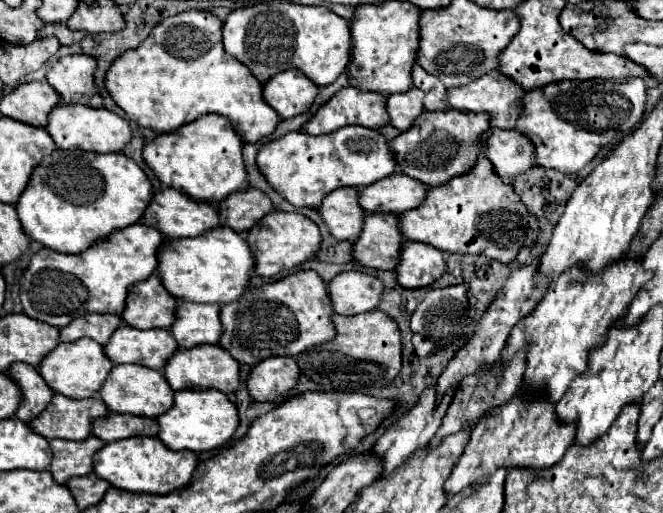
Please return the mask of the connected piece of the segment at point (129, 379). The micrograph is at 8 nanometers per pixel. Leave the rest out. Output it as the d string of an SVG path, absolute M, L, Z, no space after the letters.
M120 364L114 366L108 374L104 386L100 388L100 396L110 412L118 414L134 414L134 416L148 416L158 418L160 414L168 412L174 406L174 392L170 390L168 380L162 372L138 366L138 364Z

